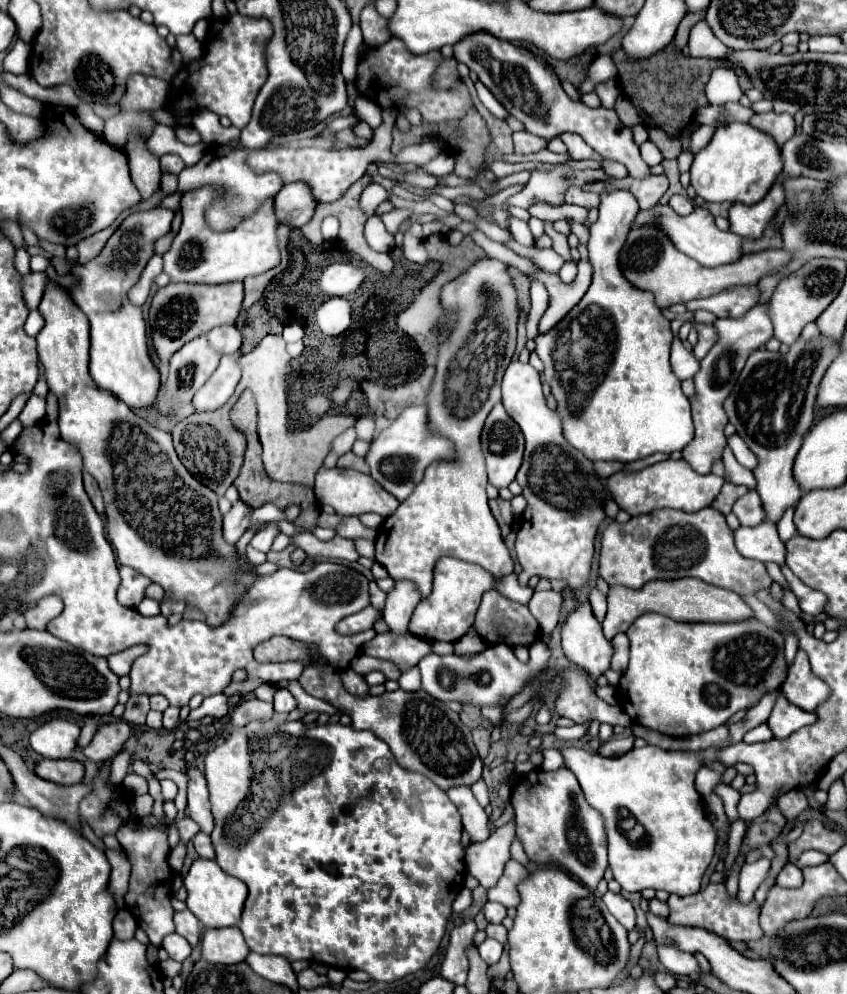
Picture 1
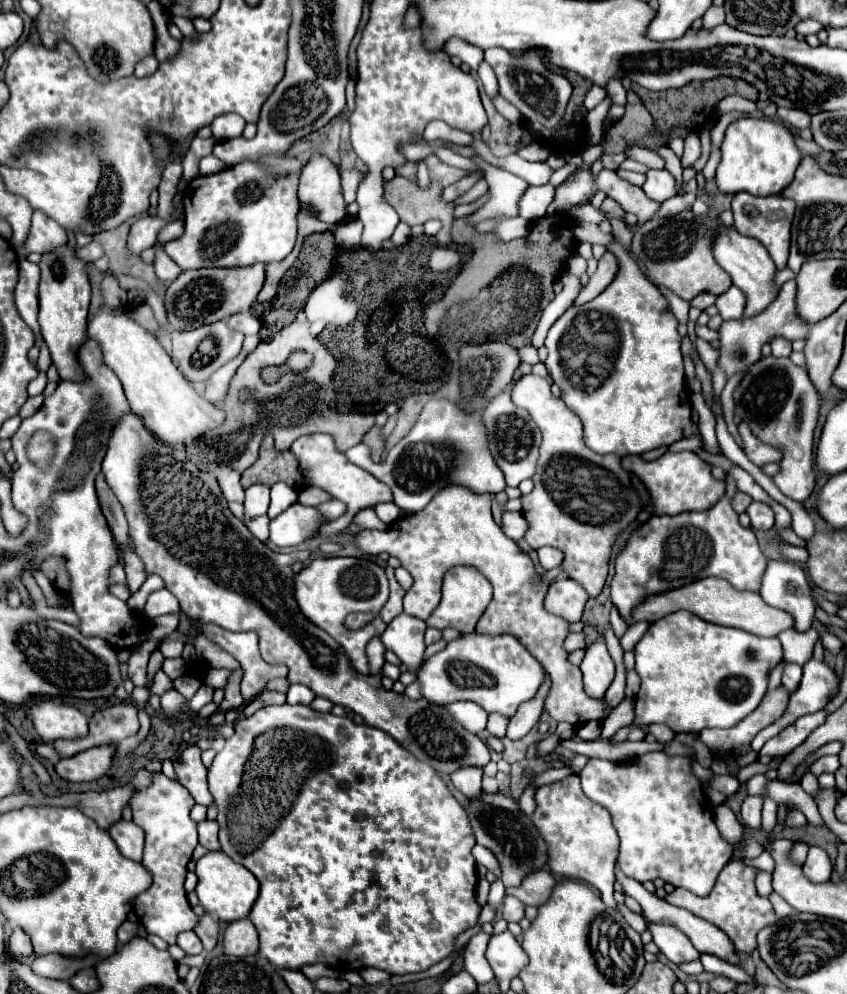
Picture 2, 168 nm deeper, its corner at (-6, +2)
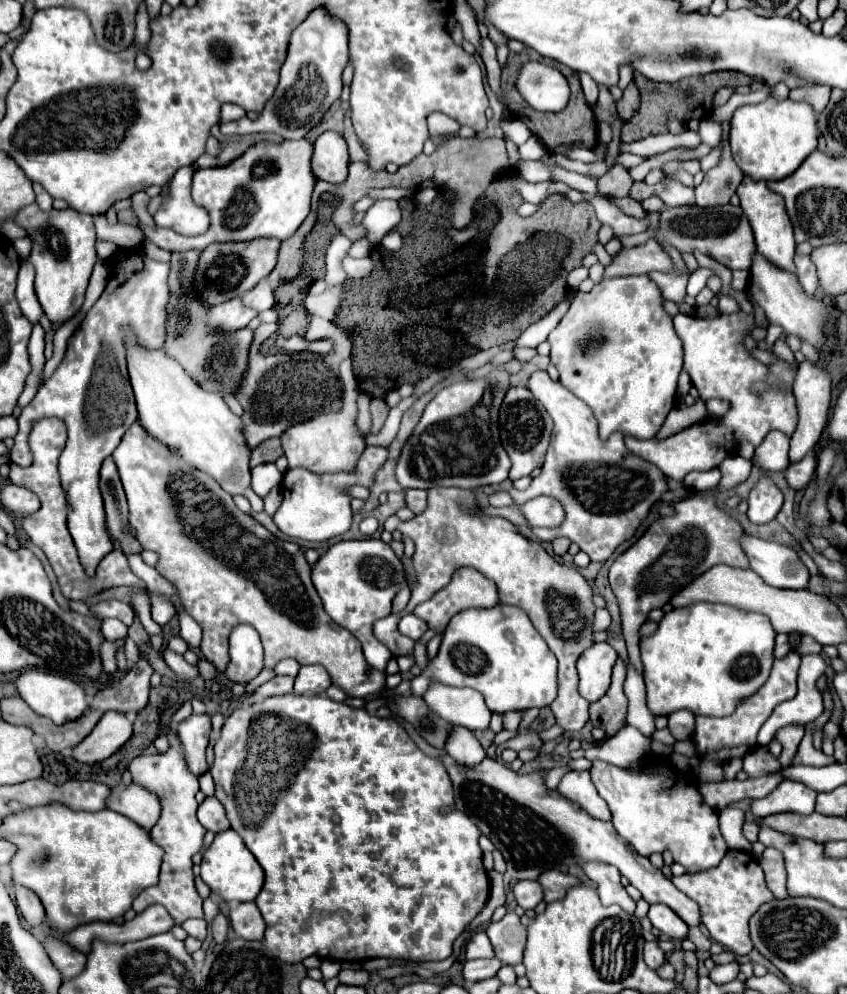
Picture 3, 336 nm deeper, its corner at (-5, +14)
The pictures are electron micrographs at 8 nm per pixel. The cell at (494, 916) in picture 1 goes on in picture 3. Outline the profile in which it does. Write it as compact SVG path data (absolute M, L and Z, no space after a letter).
M521 880L521 882L517 882L513 886L513 894L515 894L517 904L521 908L525 908L525 910L535 908L543 900L543 888L535 880Z

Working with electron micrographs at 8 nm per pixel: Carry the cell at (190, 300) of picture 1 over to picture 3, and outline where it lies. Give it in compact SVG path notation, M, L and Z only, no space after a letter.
M273 238L247 240L241 244L211 244L209 248L203 250L199 258L199 268L195 276L197 296L201 296L201 300L211 306L243 296L259 280L269 276L269 272L275 268L279 246L281 246L281 240L273 240Z

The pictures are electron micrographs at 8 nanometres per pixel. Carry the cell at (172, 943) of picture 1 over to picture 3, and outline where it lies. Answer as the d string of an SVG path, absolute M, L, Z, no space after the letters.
M191 918L191 920L185 920L181 926L183 926L183 928L189 932L189 936L193 936L193 938L205 940L205 936L207 936L207 924L205 924L205 920Z

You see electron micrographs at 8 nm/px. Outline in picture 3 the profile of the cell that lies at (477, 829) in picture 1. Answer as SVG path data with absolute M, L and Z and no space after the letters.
M453 726L453 732L449 732L449 740L445 742L445 752L465 766L475 766L485 758L485 750L475 738L475 734L461 726Z

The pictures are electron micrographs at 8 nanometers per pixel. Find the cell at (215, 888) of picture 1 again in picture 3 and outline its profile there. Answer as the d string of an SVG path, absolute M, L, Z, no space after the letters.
M235 830L219 832L213 844L203 852L201 862L201 878L211 888L211 892L219 894L225 902L249 902L255 900L263 888L263 868L255 860L255 856L245 848L243 840Z

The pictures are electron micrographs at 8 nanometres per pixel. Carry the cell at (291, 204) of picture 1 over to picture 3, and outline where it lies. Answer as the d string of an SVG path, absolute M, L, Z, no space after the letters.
M323 132L315 140L315 152L313 152L313 172L319 180L341 184L347 178L347 166L349 166L349 152L347 142L339 132Z

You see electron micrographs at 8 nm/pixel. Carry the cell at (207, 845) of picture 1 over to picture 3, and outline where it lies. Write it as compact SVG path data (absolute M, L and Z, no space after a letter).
M209 796L209 798L203 800L203 804L197 810L197 818L211 832L223 832L223 830L229 828L229 820L225 816L225 808L215 796Z

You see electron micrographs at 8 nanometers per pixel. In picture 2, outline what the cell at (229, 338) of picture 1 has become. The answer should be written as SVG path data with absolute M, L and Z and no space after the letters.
M234 314L228 318L228 324L230 324L230 328L234 328L236 332L242 332L244 336L258 334L258 330L260 330L260 320L250 314Z

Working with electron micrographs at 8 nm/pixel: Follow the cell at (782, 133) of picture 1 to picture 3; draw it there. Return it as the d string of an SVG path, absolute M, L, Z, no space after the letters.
M811 84L809 88L795 88L791 90L789 98L791 100L803 100L803 102L809 102L815 112L823 112L827 102L829 102L829 94L831 94L831 88L829 86L821 86L821 84Z

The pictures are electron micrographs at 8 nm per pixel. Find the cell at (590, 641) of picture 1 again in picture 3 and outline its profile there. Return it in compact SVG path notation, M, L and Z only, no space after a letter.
M597 642L577 662L579 692L587 702L595 702L609 690L611 670L617 662L617 652L607 642Z

